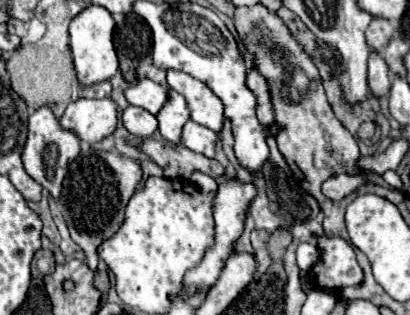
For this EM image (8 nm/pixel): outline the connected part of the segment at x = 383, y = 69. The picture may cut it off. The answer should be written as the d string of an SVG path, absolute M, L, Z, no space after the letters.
M370 51L370 59L368 59L368 87L376 99L386 97L390 89L388 67L376 51Z

